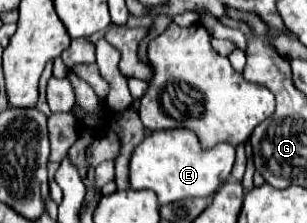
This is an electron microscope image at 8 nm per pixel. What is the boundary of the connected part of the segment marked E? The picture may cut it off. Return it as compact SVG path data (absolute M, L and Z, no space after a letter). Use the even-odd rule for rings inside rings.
M186 128L150 132L134 150L130 160L130 188L154 190L160 204L186 198L212 198L216 190L230 178L234 166L234 146L218 144L202 150L198 136Z

